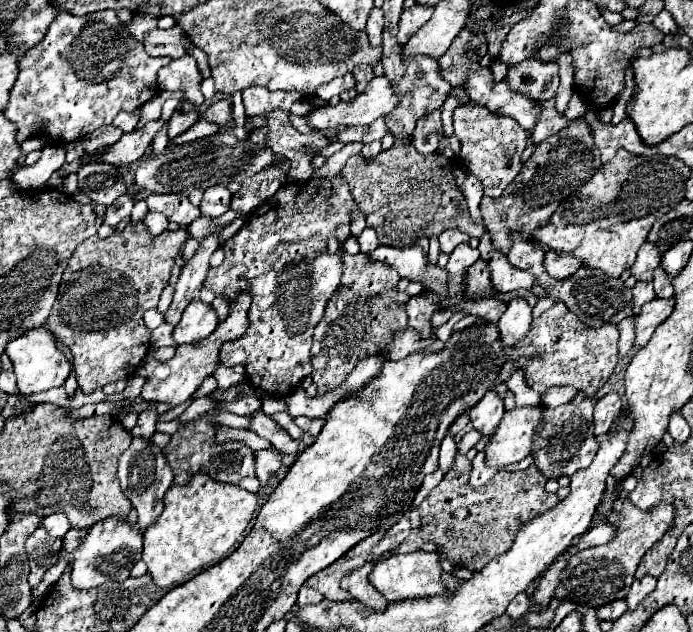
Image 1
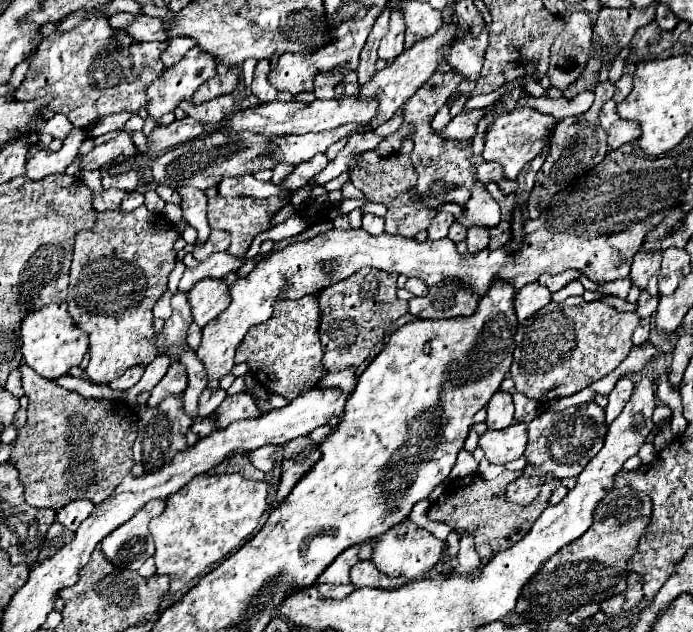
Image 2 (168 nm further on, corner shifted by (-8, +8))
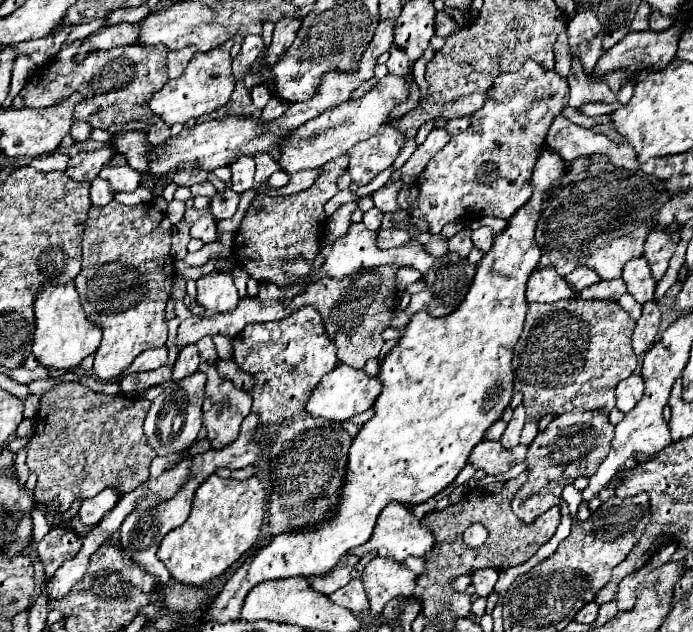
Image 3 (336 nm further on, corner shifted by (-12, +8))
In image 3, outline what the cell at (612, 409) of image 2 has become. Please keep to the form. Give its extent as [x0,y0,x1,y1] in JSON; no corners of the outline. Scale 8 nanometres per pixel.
[616,374,644,414]

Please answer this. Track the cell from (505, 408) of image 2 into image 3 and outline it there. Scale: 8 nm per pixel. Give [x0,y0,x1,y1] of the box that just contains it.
[500,404,526,448]

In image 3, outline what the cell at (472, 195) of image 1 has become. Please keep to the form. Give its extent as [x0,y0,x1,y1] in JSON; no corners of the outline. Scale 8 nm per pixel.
[564,268,600,292]

